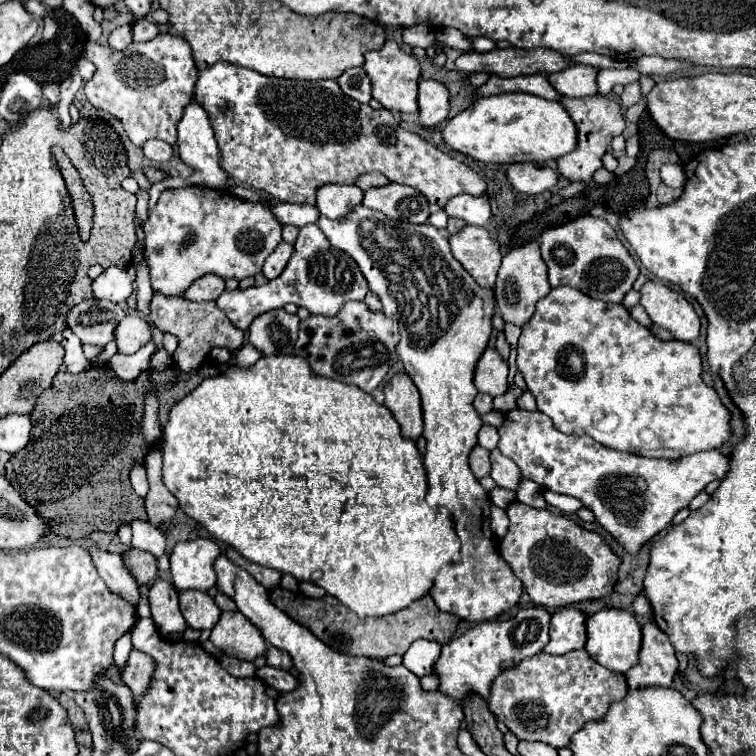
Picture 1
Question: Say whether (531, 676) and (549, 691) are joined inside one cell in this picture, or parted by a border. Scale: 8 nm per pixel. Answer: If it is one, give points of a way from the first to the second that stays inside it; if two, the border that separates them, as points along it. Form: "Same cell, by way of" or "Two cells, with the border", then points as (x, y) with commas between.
Same cell, by way of (547, 686)

